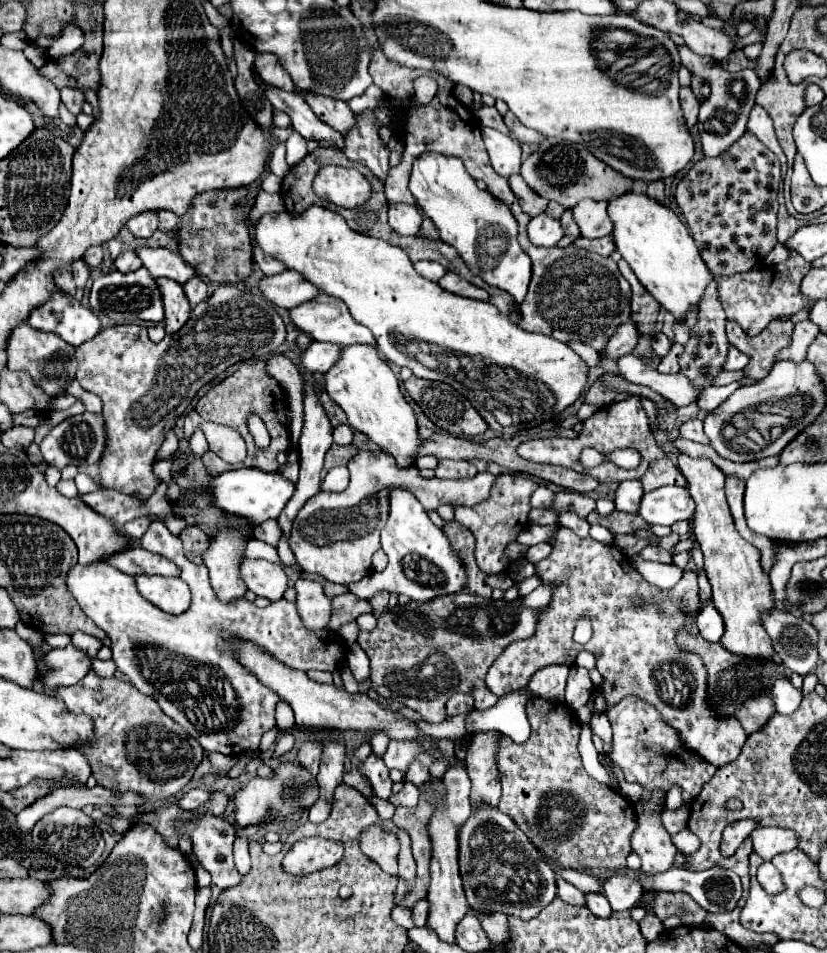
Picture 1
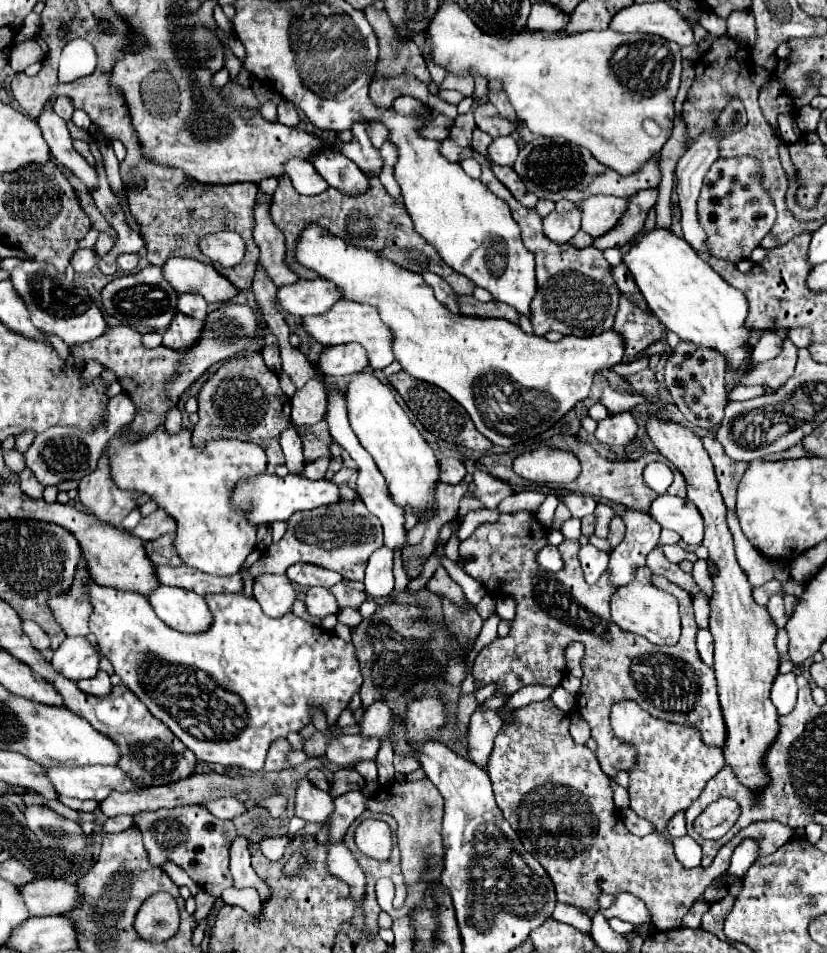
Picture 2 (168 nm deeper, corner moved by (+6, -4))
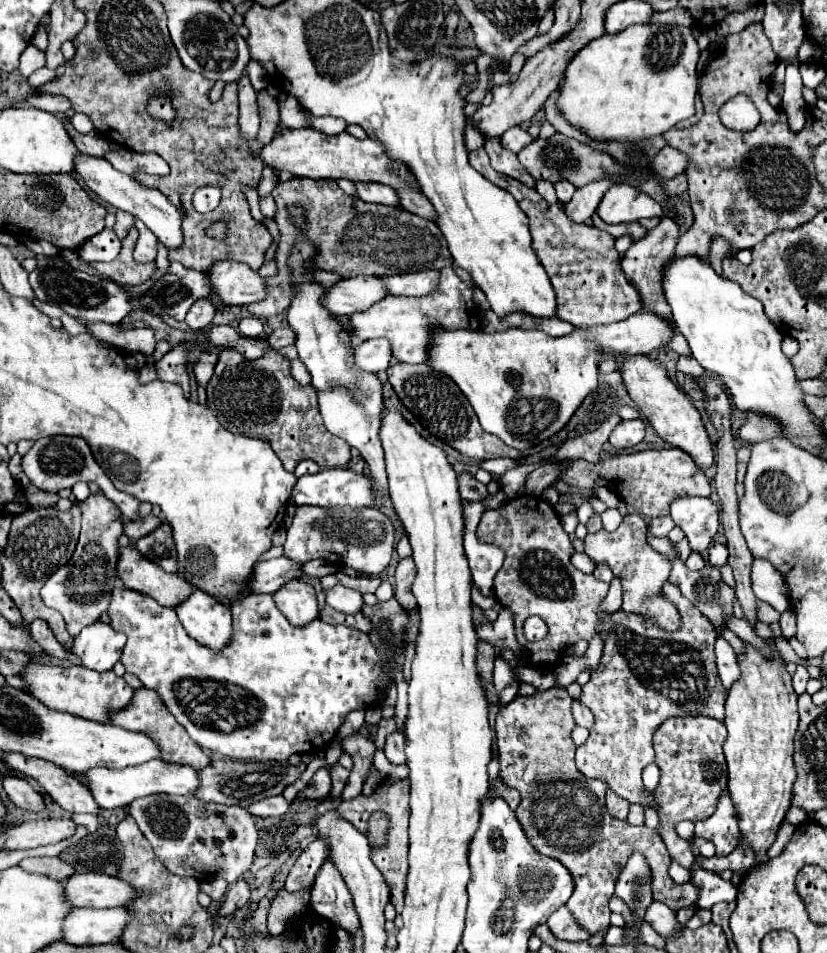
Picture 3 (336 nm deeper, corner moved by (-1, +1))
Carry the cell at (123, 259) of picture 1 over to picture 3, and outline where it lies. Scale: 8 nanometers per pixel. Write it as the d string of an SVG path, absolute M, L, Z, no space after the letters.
M135 217L135 228L139 230L139 240L137 240L137 246L135 246L135 260L137 262L153 262L155 256L157 256L157 244L159 240L155 238L155 234L151 234L151 230L143 224L141 220Z

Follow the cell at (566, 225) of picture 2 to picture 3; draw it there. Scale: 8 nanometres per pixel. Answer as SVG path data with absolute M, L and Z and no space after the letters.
M599 180L599 182L591 182L583 188L577 188L573 194L573 200L567 204L567 216L573 222L585 222L587 218L591 218L591 214L597 210L599 202L603 200L603 194L613 186L615 182L607 180Z

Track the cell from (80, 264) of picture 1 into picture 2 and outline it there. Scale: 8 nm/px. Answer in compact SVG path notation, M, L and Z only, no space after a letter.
M78 249L70 259L70 265L74 267L76 273L88 273L96 263L98 263L98 257L92 249Z

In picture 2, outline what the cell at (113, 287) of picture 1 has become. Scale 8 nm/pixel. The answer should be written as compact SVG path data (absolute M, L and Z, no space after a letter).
M148 265L136 273L120 275L114 281L110 281L102 293L100 293L100 309L118 319L122 325L136 327L152 327L152 329L166 329L172 321L172 315L176 313L176 299L178 293L164 281L160 267Z

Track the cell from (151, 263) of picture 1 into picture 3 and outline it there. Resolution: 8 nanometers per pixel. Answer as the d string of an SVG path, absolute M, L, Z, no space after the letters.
M215 262L213 268L207 272L209 282L213 286L213 292L225 302L225 304L253 304L267 298L267 284L259 276L257 270L251 270L243 262Z

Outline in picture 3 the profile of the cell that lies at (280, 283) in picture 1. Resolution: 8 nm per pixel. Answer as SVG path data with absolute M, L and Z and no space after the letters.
M379 276L345 278L327 290L323 304L331 314L349 318L359 310L369 310L375 302L387 296L387 288Z

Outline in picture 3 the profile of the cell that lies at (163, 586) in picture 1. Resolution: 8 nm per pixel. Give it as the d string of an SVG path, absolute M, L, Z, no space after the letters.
M195 590L183 604L175 608L187 634L201 646L215 652L223 650L231 640L231 610L229 606L217 602L203 590Z

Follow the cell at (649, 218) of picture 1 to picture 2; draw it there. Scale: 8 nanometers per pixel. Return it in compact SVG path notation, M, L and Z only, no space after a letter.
M662 227L640 231L640 235L632 239L632 245L624 255L624 263L648 307L668 331L678 333L684 341L718 349L726 359L730 359L730 369L746 369L750 365L744 351L750 337L750 331L744 329L748 313L746 297L712 271L712 267L708 267L708 263L702 261L702 257L696 255L682 237Z

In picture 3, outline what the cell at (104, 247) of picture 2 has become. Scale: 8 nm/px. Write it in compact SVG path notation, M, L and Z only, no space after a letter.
M117 210L117 224L115 224L115 234L119 236L119 238L125 238L127 236L127 232L129 232L129 228L135 224L135 218L131 216L131 214L127 214L127 212L121 212L121 210Z

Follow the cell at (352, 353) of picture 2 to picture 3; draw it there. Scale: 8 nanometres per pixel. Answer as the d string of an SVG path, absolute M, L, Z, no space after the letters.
M387 338L365 340L355 348L355 364L361 370L383 372L389 368L389 362L391 362L391 342L387 342Z

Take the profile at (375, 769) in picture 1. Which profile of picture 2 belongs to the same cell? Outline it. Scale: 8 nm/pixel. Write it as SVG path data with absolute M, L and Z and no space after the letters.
M340 769L334 773L330 795L338 797L348 793L350 789L358 789L362 785L362 775L356 769Z

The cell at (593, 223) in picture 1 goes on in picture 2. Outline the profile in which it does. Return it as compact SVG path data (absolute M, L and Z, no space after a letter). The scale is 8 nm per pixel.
M588 197L580 203L580 211L582 211L582 231L592 235L592 237L600 237L606 231L610 231L616 221L620 219L620 215L626 211L626 203L628 199L618 199L618 197Z

